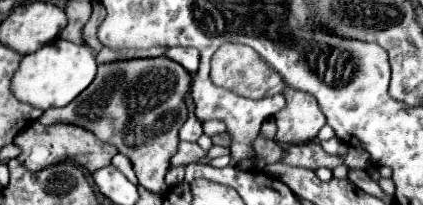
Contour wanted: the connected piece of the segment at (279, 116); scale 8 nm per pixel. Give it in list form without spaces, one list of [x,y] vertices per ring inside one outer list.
[[[288,89],[284,97],[286,97],[286,109],[274,115],[278,125],[274,141],[284,145],[310,141],[310,135],[318,135],[318,125],[326,123],[318,107],[318,101],[314,101],[310,93],[302,93],[298,89]]]

